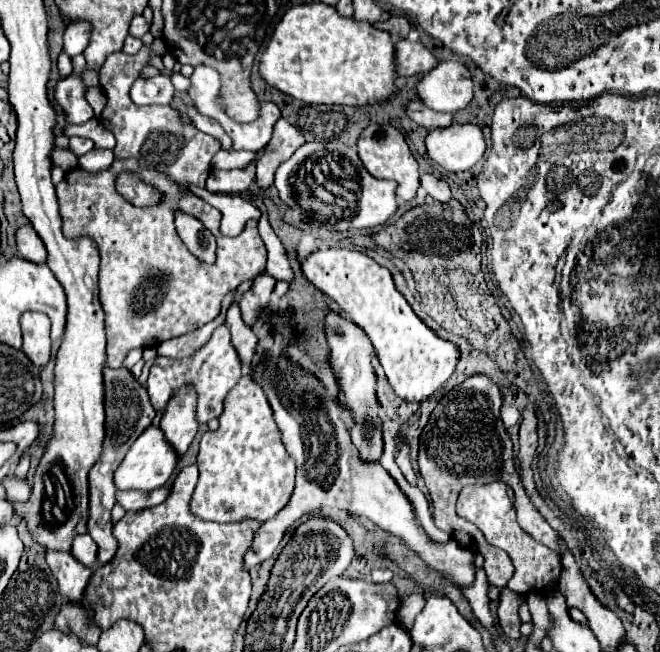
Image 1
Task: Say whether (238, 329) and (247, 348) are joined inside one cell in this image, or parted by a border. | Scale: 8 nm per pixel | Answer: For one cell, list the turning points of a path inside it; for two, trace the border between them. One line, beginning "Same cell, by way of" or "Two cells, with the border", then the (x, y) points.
Same cell, by way of (250, 336)

